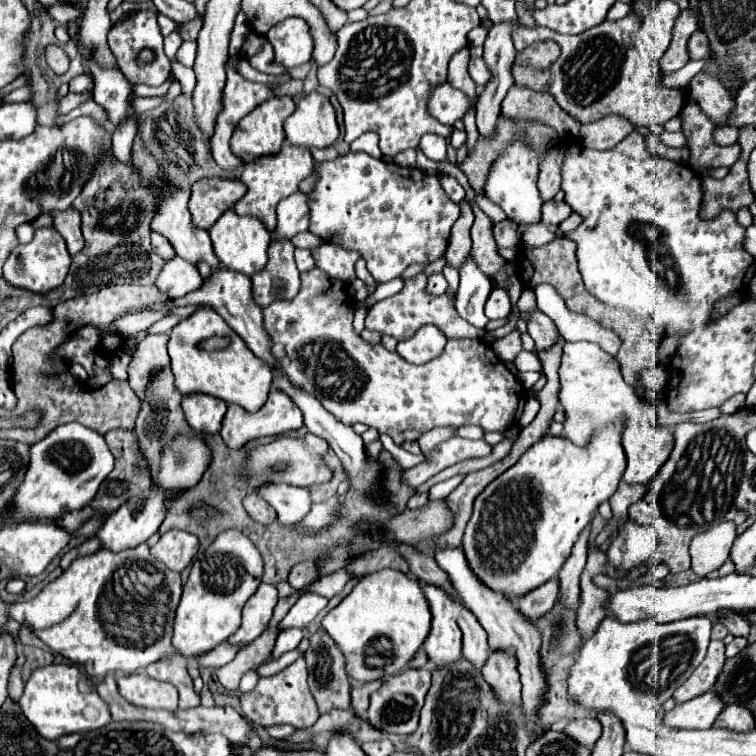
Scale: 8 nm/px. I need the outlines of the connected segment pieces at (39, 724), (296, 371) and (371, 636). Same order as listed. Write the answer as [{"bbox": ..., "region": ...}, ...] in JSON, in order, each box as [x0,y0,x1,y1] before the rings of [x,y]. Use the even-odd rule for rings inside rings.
[{"bbox":[19,664,111,740],"region":[[[51,664],[51,666],[35,668],[29,680],[25,682],[25,690],[19,700],[19,706],[27,716],[27,720],[47,740],[57,740],[73,732],[103,728],[107,722],[111,722],[107,704],[99,698],[97,691],[73,664]]]},{"bbox":[263,268,527,444],"region":[[[319,268],[305,272],[301,278],[301,292],[293,300],[271,304],[263,308],[265,330],[273,336],[273,354],[279,360],[281,372],[289,376],[301,388],[311,390],[321,404],[345,426],[355,422],[377,428],[381,434],[389,434],[395,444],[417,440],[433,426],[481,426],[483,432],[503,432],[515,426],[523,414],[527,394],[519,380],[503,366],[485,340],[451,338],[447,340],[441,356],[427,364],[415,366],[403,360],[397,352],[387,352],[381,344],[367,344],[353,332],[353,302],[343,282],[325,276]]]},{"bbox":[323,568,431,684],"region":[[[385,568],[361,578],[355,588],[323,618],[323,628],[339,644],[339,650],[345,656],[347,676],[353,682],[365,684],[403,672],[429,636],[431,612],[415,576]],[[377,642],[381,650],[381,668],[369,668],[365,664],[365,650],[373,648]]]}]

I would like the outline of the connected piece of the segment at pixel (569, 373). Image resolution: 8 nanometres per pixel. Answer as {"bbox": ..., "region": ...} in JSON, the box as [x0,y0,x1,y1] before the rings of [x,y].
{"bbox":[561,342,673,486],"region":[[[565,342],[561,356],[561,406],[565,408],[565,434],[575,444],[587,444],[595,428],[603,428],[611,422],[611,414],[625,414],[623,450],[627,456],[627,470],[623,480],[627,484],[647,486],[665,464],[673,448],[673,432],[657,426],[655,408],[641,400],[641,396],[623,380],[619,364],[613,356],[601,352],[597,344],[589,342]]]}

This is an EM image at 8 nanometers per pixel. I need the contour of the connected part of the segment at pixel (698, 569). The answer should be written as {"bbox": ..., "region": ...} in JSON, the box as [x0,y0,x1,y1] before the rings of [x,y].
{"bbox":[691,522,737,576],"region":[[[723,522],[713,526],[691,540],[691,570],[697,576],[707,576],[713,570],[719,570],[729,558],[729,550],[737,536],[737,526],[733,522]]]}

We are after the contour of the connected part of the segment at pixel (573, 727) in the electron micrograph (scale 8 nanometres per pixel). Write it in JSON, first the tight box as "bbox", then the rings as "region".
{"bbox":[565,718,601,748],"region":[[[577,718],[569,722],[569,726],[565,728],[565,734],[573,736],[573,740],[577,740],[579,744],[593,748],[597,738],[601,736],[601,722],[597,718]]]}

